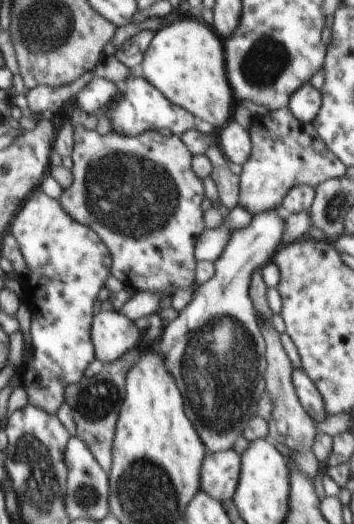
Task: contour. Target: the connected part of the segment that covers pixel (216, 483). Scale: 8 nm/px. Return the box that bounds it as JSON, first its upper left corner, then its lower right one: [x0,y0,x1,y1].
[200,453,240,501]

